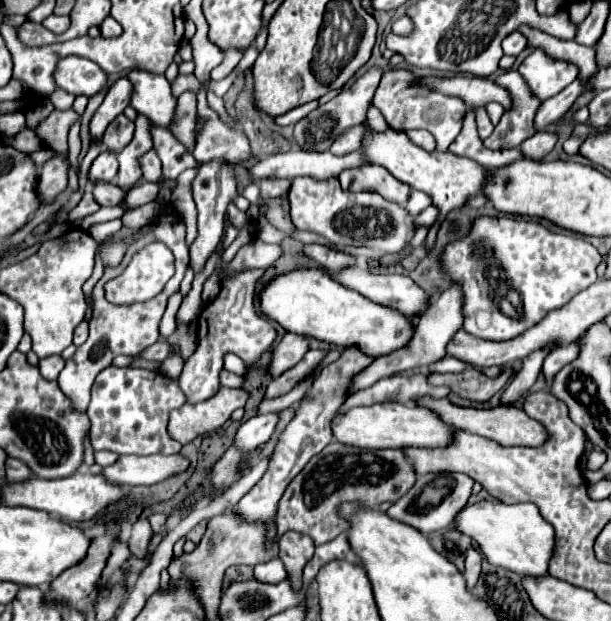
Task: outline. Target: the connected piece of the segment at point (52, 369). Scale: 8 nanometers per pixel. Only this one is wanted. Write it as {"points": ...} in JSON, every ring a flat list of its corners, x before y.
{"points":[[48,356,48,358,42,358,40,364,38,364,38,368,40,368,40,374,42,374,44,378,56,380,58,374,60,374,60,370,64,368,64,358,62,358,62,356]]}

